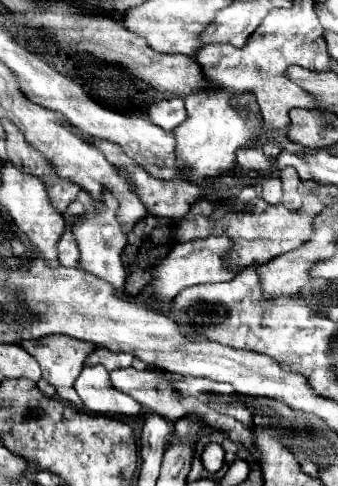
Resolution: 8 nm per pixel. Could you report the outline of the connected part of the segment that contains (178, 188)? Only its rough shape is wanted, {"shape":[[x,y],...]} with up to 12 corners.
{"shape":[[90,137],[118,171],[130,177],[156,217],[180,221],[202,189],[144,173],[114,143]]}

